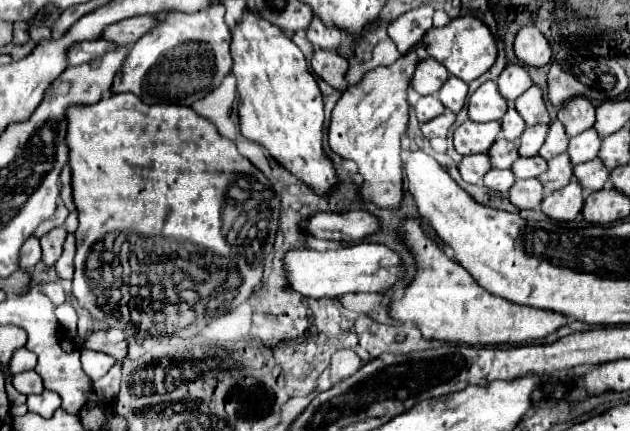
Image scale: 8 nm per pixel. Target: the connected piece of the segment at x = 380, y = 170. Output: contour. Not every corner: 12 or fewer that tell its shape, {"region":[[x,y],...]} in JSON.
{"region":[[410,49],[332,111],[328,145],[358,163],[360,195],[402,201]]}

